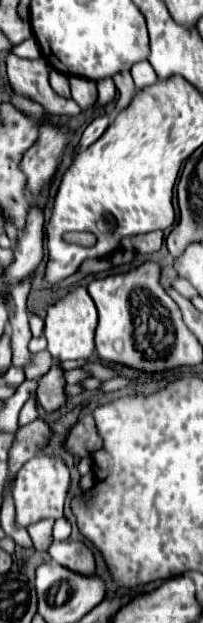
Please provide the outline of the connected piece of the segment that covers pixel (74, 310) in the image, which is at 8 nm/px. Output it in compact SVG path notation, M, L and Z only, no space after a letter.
M84 286L72 290L60 302L48 308L48 316L44 320L44 336L48 340L48 352L56 360L90 360L94 354L94 330L98 322L96 306Z

